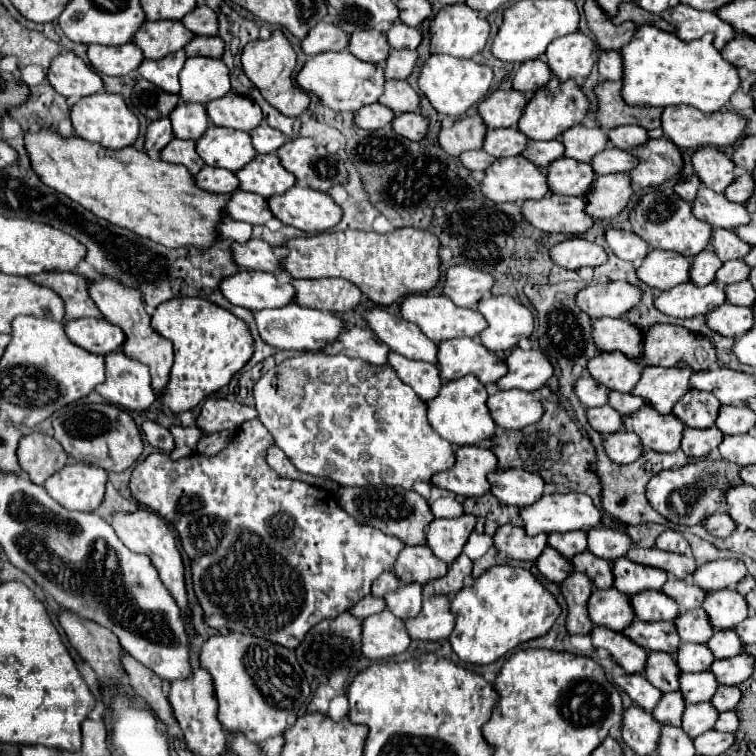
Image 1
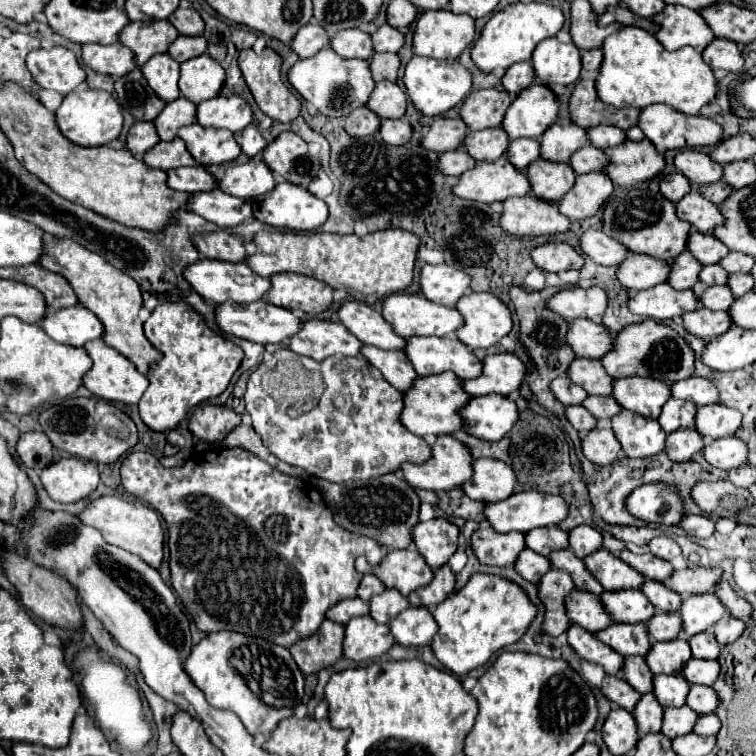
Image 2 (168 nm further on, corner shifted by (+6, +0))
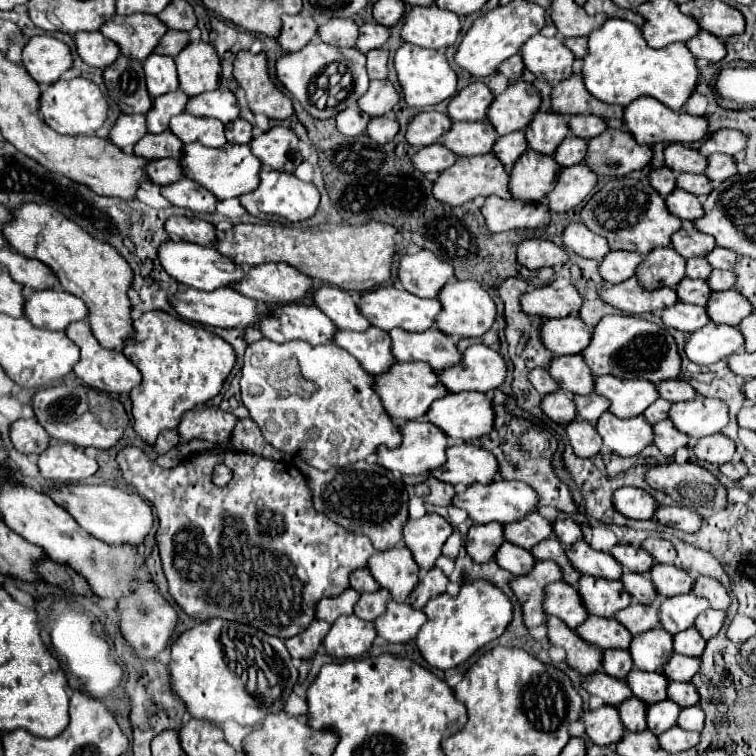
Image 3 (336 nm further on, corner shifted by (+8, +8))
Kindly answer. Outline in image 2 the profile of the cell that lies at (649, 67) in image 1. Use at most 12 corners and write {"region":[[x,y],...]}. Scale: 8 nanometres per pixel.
{"region":[[646,30],[604,40],[596,92],[616,108],[698,114],[716,96],[692,46]]}

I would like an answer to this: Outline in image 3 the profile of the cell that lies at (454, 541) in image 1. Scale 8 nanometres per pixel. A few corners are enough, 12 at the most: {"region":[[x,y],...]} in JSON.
{"region":[[440,514],[408,520],[404,544],[430,570],[452,534]]}

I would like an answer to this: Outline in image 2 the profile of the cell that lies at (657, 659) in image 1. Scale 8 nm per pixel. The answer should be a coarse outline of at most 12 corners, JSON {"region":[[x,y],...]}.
{"region":[[626,656],[624,680],[640,694],[652,690],[652,672],[640,656]]}

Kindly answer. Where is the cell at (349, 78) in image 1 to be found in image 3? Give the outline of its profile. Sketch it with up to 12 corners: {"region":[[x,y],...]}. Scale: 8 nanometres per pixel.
{"region":[[310,42],[282,56],[286,90],[318,120],[368,90],[364,52]]}

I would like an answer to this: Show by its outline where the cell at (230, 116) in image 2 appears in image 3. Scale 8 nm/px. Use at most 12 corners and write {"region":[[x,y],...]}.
{"region":[[226,88],[192,96],[192,116],[228,124],[240,116],[238,98]]}

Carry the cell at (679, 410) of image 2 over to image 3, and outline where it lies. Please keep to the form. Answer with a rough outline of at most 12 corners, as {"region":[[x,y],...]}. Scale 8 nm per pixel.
{"region":[[658,398],[644,412],[650,424],[668,418],[672,402]]}

